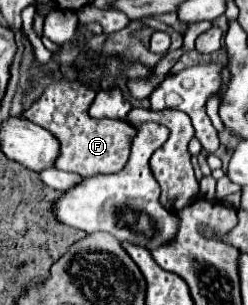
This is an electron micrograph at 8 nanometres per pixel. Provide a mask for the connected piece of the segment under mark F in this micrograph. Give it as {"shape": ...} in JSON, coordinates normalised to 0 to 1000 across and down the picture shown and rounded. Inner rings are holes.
{"shape":[[[230,259],[198,272],[165,318],[93,370],[101,390],[165,410],[198,436],[214,436],[238,462],[230,554],[310,567],[310,574],[383,574],[383,567],[480,567],[512,521],[544,423],[528,403],[464,397],[464,390],[375,390],[351,377],[351,357],[375,331],[375,292],[286,259]]]}

